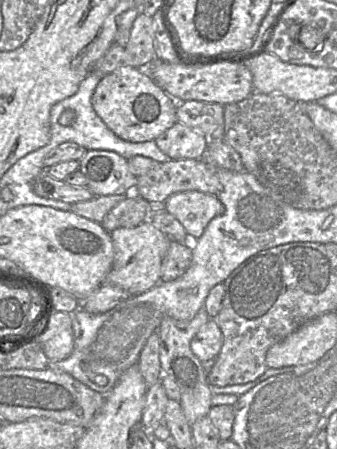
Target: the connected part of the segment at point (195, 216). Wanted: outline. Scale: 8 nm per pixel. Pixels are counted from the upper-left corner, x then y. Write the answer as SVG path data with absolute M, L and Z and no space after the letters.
M196 190L175 193L159 206L173 215L187 234L194 237L194 241L203 234L215 216L224 212L224 206L217 195Z

